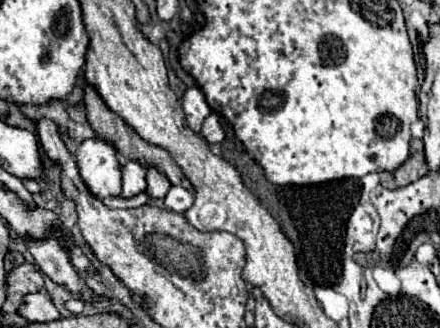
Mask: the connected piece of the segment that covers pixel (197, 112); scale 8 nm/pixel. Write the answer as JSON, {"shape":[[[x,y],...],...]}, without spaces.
{"shape":[[[187,88],[187,90],[183,92],[181,104],[183,104],[185,116],[187,116],[189,128],[191,128],[193,132],[199,132],[203,120],[211,114],[211,108],[209,108],[209,104],[205,102],[203,92],[201,92],[199,88]]]}

